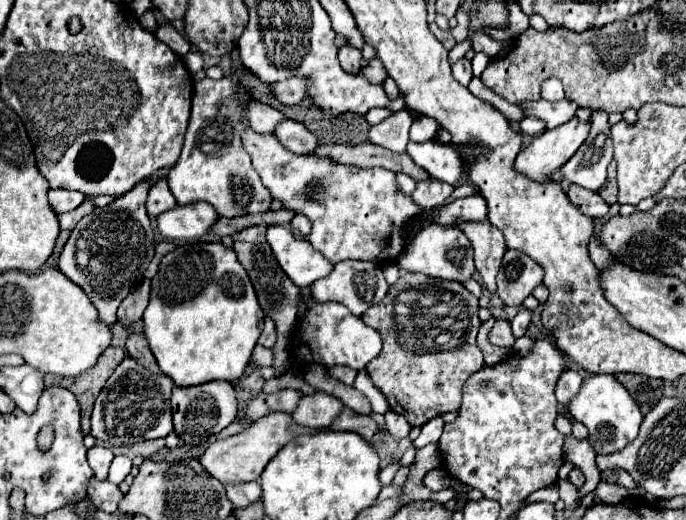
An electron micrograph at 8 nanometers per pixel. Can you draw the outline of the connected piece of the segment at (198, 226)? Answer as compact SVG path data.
M191 203L177 205L167 213L157 217L157 227L161 235L169 241L199 241L211 231L219 215L209 203Z

